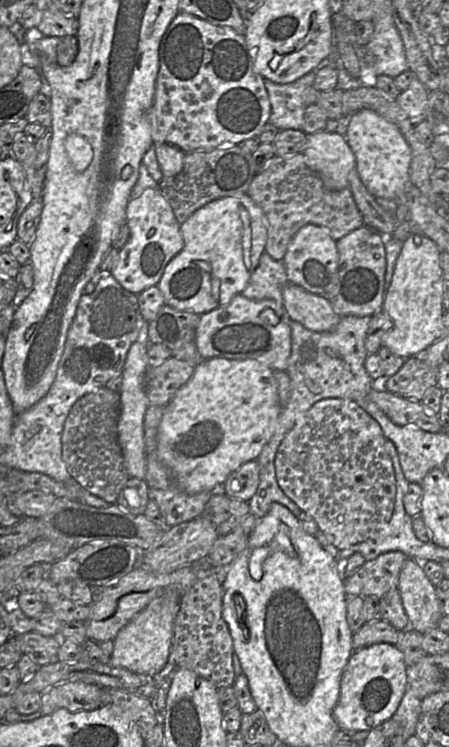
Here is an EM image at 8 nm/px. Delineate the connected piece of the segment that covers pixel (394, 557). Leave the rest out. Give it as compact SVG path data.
M389 551L366 561L353 575L345 577L344 589L347 596L376 596L381 598L389 590L397 588L399 574L408 557L400 551Z

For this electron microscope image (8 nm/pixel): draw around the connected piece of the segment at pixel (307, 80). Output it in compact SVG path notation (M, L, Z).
M314 69L292 83L278 84L264 79L265 88L271 104L268 122L280 131L303 130L305 91L313 85L318 69Z

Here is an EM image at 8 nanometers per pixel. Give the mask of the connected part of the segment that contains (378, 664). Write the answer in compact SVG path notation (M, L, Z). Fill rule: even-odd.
M376 643L354 651L343 670L340 695L333 718L340 730L368 731L389 720L407 689L407 669L403 653L393 644Z

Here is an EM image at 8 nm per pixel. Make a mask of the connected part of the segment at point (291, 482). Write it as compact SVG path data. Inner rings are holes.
M327 398L315 403L295 423L294 427L286 434L278 447L275 457L275 473L278 485L303 512L310 515L317 523L318 528L328 538L329 542L338 550L348 549L352 545L369 539L380 531L391 519L396 497L396 478L393 462L386 450L386 437L379 423L363 410L355 401L348 398Z

